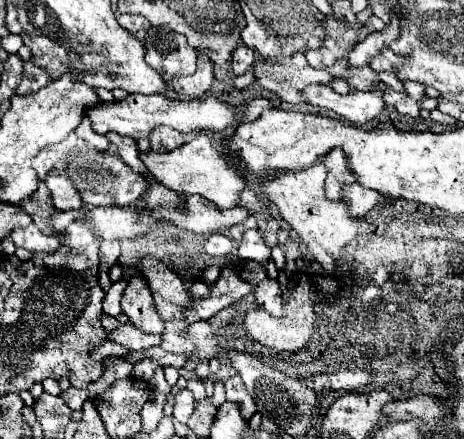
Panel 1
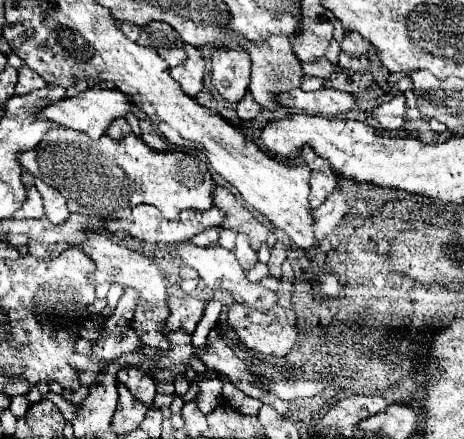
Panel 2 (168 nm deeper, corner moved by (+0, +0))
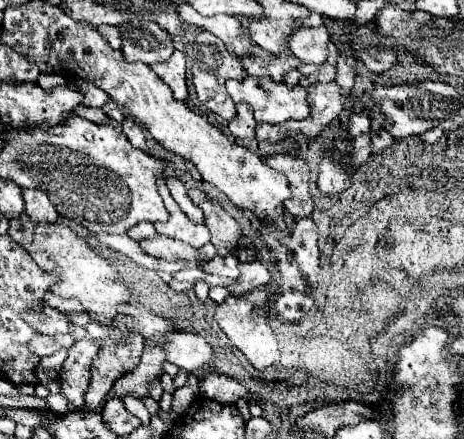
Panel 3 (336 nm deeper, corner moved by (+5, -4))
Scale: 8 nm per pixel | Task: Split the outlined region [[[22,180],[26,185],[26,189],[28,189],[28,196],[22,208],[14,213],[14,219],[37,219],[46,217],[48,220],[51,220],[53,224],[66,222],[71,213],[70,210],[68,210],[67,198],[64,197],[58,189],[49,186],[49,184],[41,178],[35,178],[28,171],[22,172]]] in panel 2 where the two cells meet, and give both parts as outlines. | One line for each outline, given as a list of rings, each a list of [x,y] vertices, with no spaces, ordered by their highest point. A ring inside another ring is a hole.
[[[23,171],[22,180],[26,185],[26,189],[28,189],[28,196],[22,208],[14,213],[14,219],[37,219],[45,217],[41,194],[34,185],[35,177],[30,172]]]
[[[35,178],[34,185],[41,194],[43,201],[45,217],[51,220],[53,224],[62,224],[70,216],[70,210],[67,206],[67,198],[62,193],[41,178]]]

